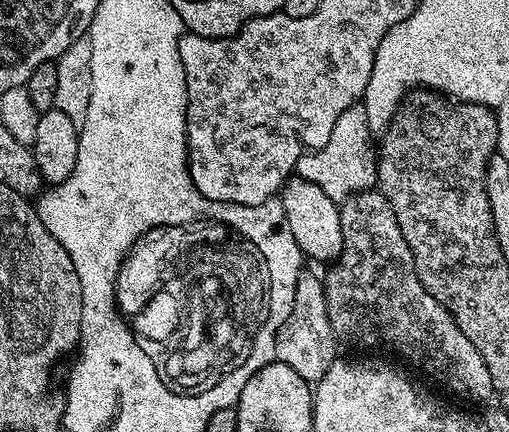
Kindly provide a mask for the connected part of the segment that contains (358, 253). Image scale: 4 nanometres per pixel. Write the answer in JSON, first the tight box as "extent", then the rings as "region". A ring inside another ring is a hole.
{"extent":[323,188,493,402],"region":[[[376,188],[362,190],[344,199],[339,207],[344,247],[338,260],[327,267],[328,274],[323,275],[326,308],[337,339],[341,343],[349,342],[350,345],[357,346],[360,349],[357,351],[360,352],[401,358],[414,369],[421,370],[430,381],[437,382],[446,393],[453,394],[464,402],[484,402],[488,397],[493,397],[486,360],[478,356],[478,348],[466,340],[466,332],[454,324],[450,312],[446,312],[446,308],[442,308],[442,304],[438,304],[438,300],[426,292],[422,280],[418,280],[414,256],[402,236],[402,228],[398,228],[394,208],[390,208],[386,196]]]}

